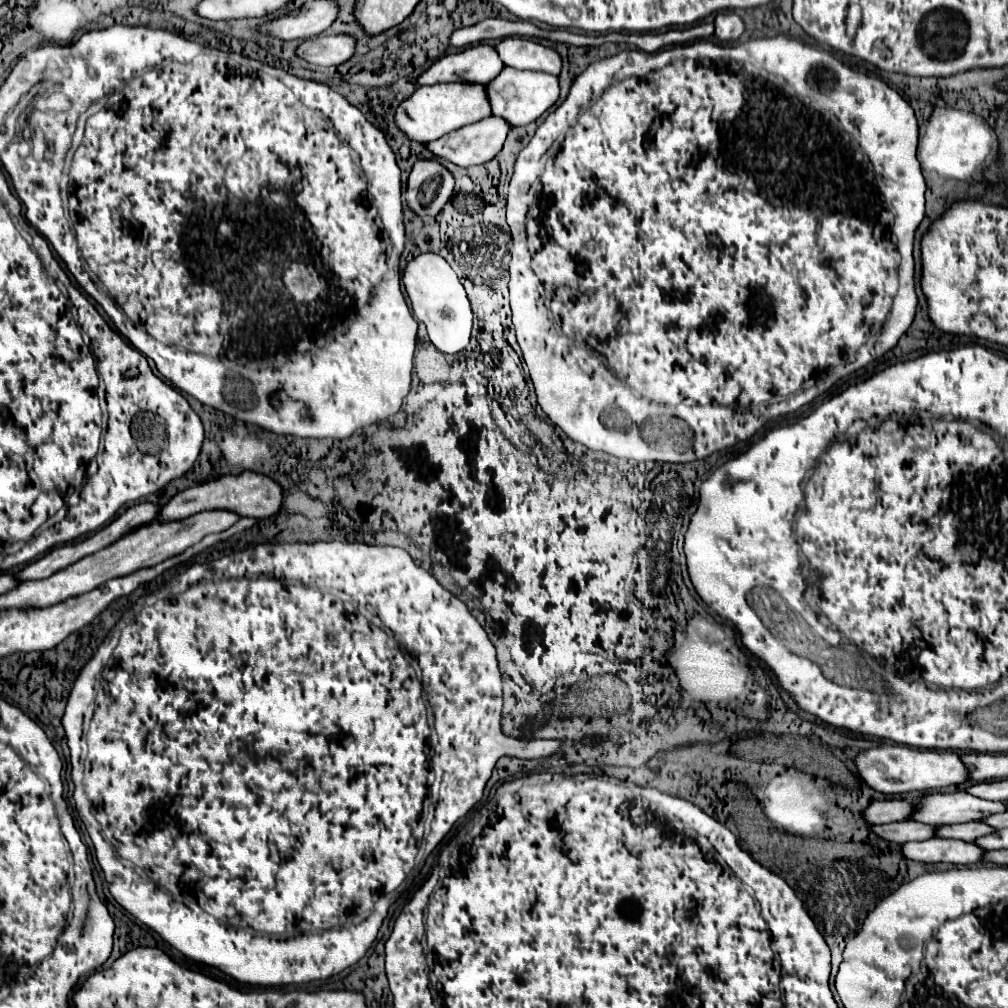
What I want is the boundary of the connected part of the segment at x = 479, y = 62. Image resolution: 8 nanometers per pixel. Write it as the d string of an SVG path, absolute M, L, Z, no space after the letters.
M472 46L456 54L446 54L436 60L428 70L418 76L418 86L432 86L440 82L456 82L464 80L470 84L488 84L504 64L500 62L494 46Z

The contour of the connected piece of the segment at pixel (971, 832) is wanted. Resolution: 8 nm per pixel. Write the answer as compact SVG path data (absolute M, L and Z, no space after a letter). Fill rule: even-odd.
M964 822L964 824L944 824L944 826L936 826L934 836L938 838L956 838L956 840L974 840L978 836L986 836L994 832L994 828L986 826L986 824L976 824L976 822Z

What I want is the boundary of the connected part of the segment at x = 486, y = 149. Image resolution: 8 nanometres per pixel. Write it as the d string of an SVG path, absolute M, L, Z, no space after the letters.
M488 116L476 124L468 124L460 130L454 130L450 134L446 134L444 138L436 140L436 142L428 142L426 144L426 150L440 162L452 162L460 168L470 168L470 166L476 166L476 164L484 164L488 160L492 160L500 150L502 150L502 144L506 140L506 134L508 134L510 126L502 120L502 118L496 118L496 116Z

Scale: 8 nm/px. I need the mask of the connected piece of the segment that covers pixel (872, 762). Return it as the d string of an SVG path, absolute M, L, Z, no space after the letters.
M880 746L860 750L854 756L854 764L860 782L882 794L906 794L914 790L926 792L932 788L966 782L966 766L960 762L956 752L928 752L908 746Z

